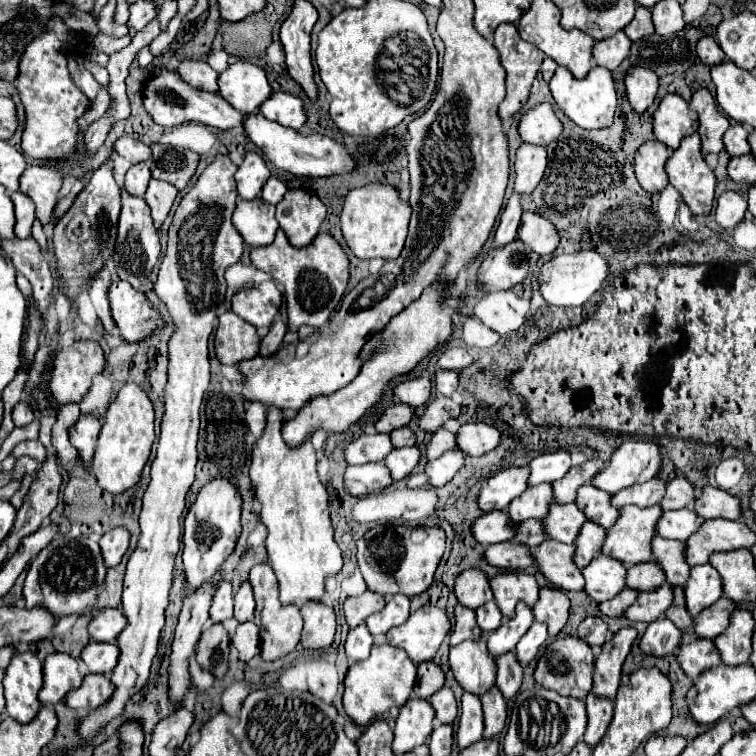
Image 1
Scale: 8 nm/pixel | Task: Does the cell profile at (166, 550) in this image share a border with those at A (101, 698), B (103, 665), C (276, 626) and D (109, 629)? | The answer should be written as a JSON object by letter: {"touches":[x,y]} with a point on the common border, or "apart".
{"A":{"touches":[107,700]},"B":{"touches":[118,657]},"C":"apart","D":{"touches":[124,627]}}

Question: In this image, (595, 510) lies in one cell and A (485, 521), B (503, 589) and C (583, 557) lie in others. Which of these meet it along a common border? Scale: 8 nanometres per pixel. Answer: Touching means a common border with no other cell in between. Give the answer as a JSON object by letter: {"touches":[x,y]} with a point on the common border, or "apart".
{"A":"apart","B":"apart","C":{"touches":[596,524]}}

